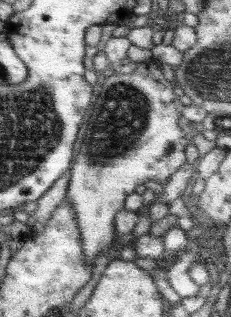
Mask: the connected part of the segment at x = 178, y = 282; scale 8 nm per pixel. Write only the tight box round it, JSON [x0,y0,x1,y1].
[166,246,200,298]

